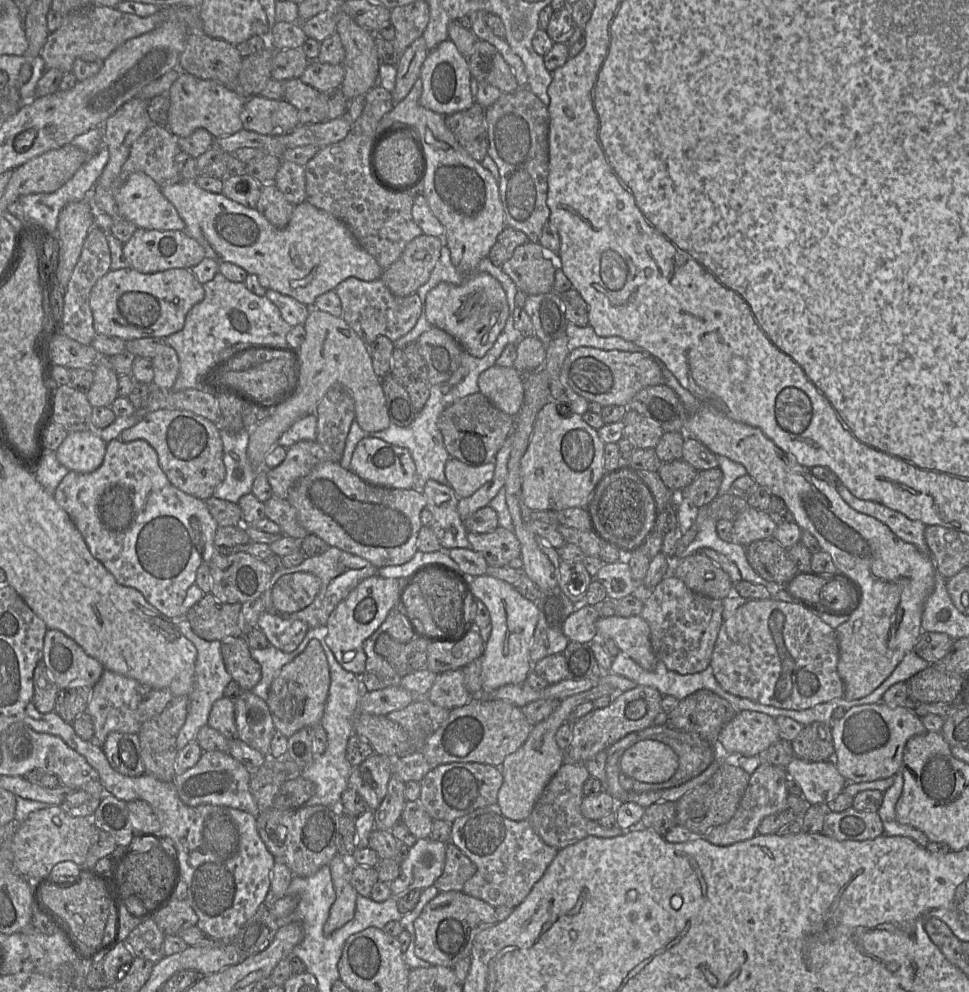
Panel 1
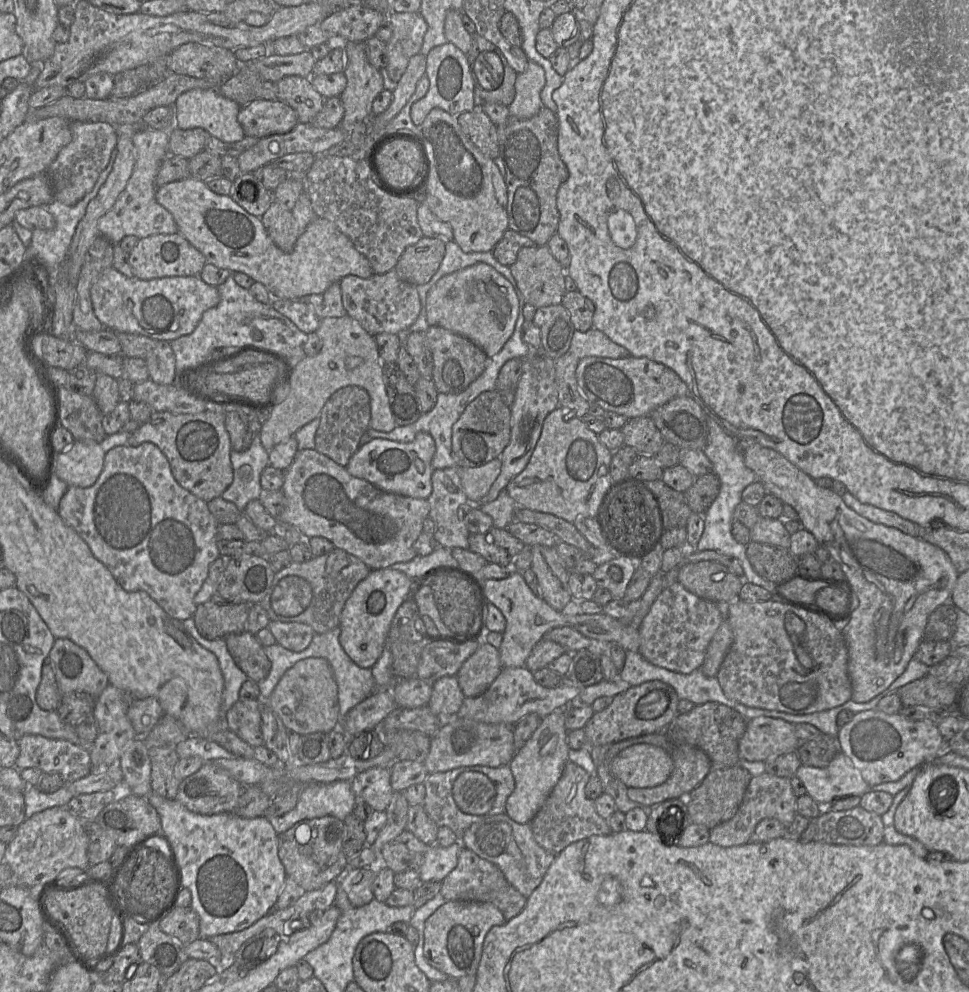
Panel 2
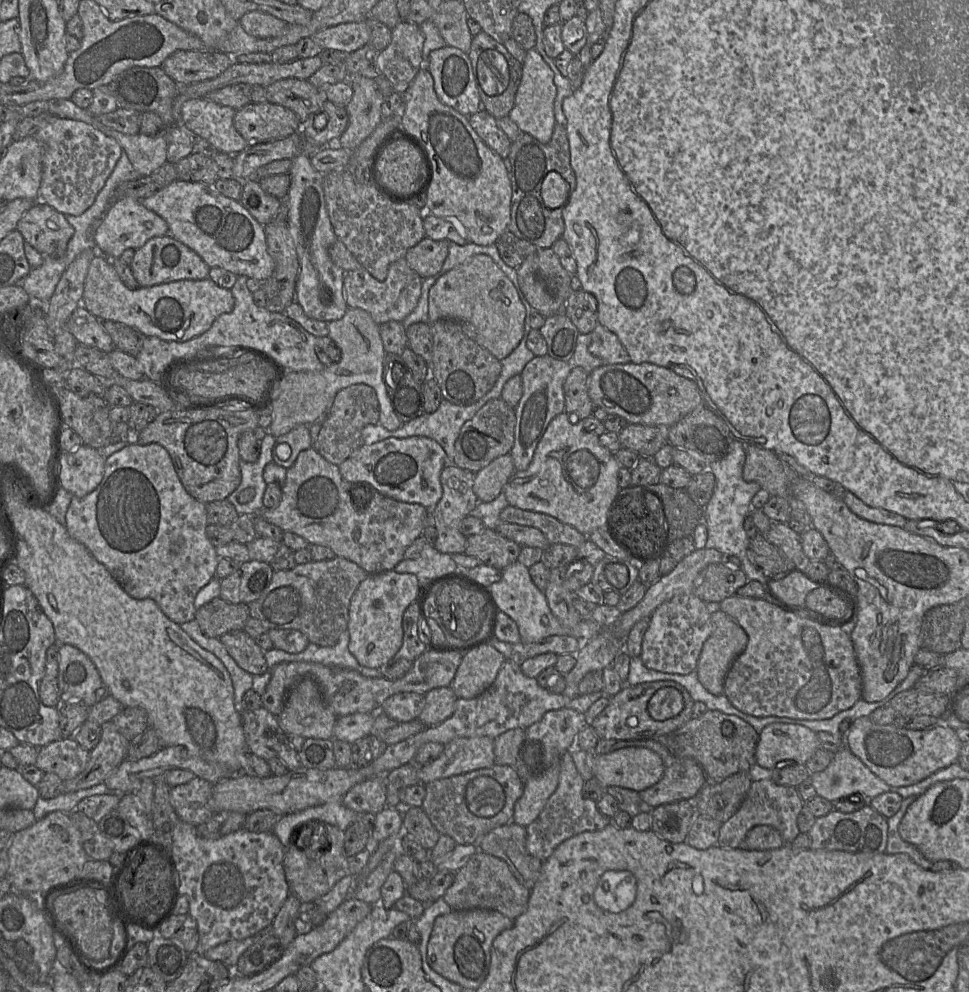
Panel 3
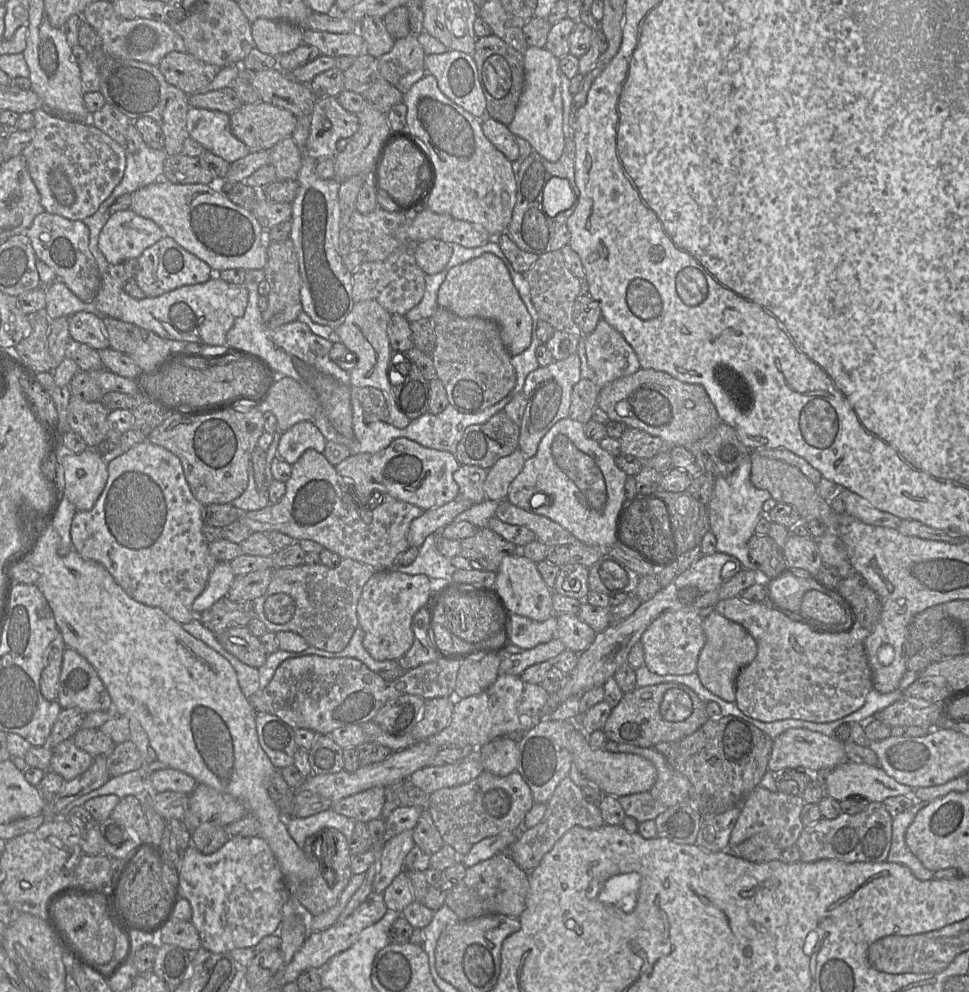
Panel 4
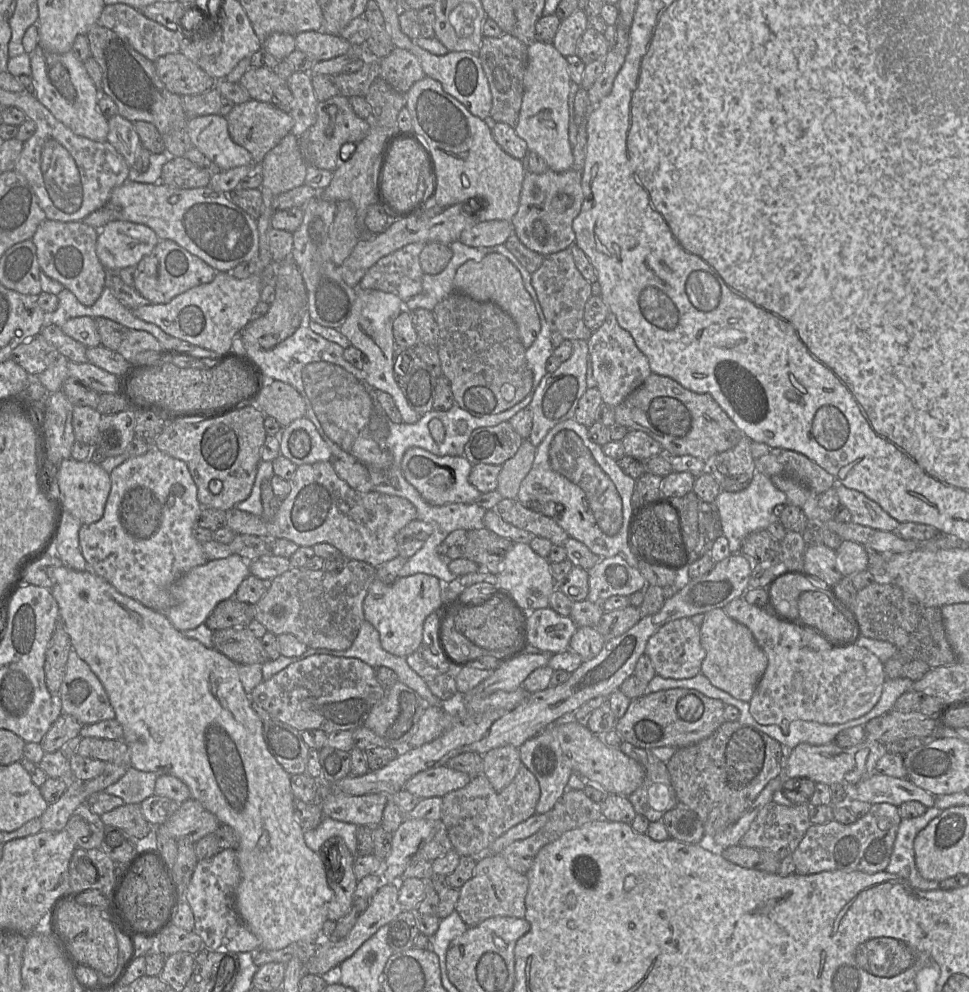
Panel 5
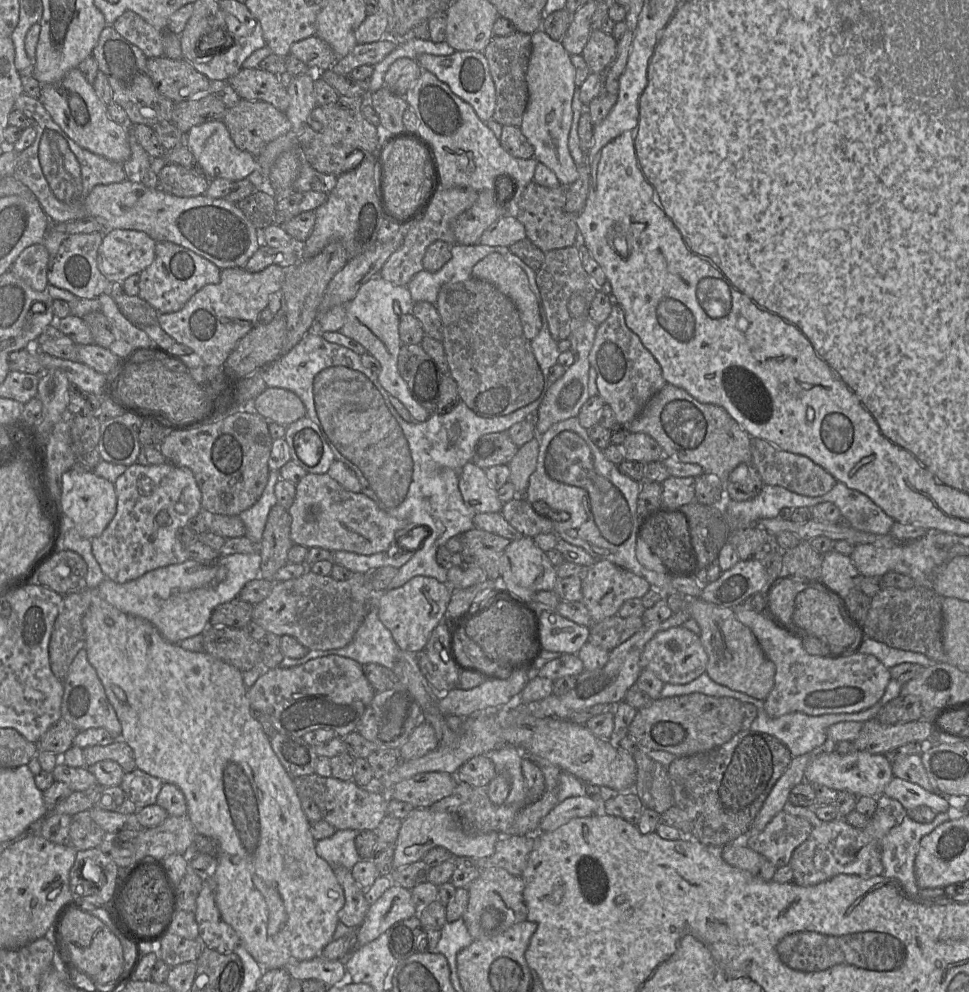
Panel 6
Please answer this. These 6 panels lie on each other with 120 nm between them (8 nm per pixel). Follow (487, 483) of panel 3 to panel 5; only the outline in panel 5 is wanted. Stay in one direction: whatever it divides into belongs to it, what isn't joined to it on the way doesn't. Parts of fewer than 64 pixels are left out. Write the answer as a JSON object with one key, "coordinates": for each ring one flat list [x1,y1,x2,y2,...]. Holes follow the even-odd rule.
{"coordinates":[[524,440,515,455,501,465,496,491,502,498,516,499,521,482,532,467,536,449,529,440]]}

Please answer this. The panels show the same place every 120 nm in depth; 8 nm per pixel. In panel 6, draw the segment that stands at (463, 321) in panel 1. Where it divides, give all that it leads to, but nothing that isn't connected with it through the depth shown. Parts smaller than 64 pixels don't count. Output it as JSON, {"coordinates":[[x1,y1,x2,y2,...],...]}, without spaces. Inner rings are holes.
{"coordinates":[[491,253,473,266,472,277,492,283,508,296,519,311,525,337,536,337,542,322,536,296,522,268,499,253]]}

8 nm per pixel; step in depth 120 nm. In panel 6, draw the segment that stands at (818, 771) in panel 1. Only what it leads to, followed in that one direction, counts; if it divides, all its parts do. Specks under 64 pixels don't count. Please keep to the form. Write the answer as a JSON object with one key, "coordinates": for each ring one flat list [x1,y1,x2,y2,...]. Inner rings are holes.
{"coordinates":[[893,777,883,791,883,795,899,801,906,810,918,806,927,806,937,813,947,812,950,804,945,798,947,794,934,794,921,786]]}

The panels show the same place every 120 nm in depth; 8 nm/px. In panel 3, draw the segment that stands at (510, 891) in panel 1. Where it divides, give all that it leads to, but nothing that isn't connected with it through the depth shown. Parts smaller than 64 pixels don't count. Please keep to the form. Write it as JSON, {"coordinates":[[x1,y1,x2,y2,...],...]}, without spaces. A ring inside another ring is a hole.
{"coordinates":[[512,822,485,834,477,846,479,851,505,861,517,881,531,891,538,880,543,861,528,853,526,836,526,827]]}

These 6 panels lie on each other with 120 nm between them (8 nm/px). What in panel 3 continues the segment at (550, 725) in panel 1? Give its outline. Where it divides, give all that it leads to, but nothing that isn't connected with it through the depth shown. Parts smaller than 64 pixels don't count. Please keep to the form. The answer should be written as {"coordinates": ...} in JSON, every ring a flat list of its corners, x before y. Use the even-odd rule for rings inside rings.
{"coordinates":[[560,764,551,765,540,775,524,781,522,796,514,805,513,822,527,827,541,813,555,792,560,778]]}

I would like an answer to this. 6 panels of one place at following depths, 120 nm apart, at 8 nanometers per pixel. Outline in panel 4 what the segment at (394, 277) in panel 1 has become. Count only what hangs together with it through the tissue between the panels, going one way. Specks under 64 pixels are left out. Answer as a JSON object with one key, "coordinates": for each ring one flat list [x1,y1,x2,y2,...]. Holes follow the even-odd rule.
{"coordinates":[[431,238,414,245,413,253,417,266,426,275,433,275,445,268,451,257,452,248,450,244,438,238]]}

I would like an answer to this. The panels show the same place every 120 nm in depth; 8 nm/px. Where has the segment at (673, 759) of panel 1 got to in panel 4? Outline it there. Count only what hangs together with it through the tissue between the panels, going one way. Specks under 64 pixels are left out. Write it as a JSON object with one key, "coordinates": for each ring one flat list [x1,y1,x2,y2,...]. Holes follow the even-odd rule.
{"coordinates":[[576,725,574,730,569,733,569,745,572,762,605,794,619,798,629,794,648,792,656,782,657,770,651,761,636,754,613,753,604,748,593,748,589,744,588,735]]}

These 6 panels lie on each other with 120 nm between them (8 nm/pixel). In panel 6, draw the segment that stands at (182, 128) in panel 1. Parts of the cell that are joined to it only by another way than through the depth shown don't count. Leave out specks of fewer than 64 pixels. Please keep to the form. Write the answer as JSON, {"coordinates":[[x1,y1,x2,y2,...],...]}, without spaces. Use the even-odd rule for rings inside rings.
{"coordinates":[[222,120,210,121,192,127,185,136,185,143,198,161,203,175,209,180,224,178,231,182,237,182,246,179,258,169,257,158,235,145]]}

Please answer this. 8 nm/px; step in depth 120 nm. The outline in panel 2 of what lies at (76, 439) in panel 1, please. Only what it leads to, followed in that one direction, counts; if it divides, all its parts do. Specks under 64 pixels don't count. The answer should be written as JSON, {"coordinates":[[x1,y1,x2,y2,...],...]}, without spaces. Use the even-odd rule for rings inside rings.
{"coordinates":[[74,441,66,450,58,452,54,473,68,486,92,486,104,467,105,452,100,443]]}

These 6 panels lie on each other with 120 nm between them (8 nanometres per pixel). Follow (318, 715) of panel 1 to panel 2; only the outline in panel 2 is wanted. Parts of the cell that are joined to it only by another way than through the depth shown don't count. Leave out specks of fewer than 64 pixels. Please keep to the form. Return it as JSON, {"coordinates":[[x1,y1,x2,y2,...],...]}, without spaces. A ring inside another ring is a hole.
{"coordinates":[[306,658,298,661,281,677,267,701,270,709,281,719,289,733,300,736,323,733,327,734,341,725,338,705,338,686,329,662,324,658]]}

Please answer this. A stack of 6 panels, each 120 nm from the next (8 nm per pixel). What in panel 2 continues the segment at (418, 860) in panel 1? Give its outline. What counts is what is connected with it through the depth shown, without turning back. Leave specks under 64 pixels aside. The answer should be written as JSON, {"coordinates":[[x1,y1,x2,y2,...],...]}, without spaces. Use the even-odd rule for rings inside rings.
{"coordinates":[[460,841,440,847,436,844,428,846,423,853,424,861,418,870,422,882,442,880,456,867,458,855,463,845]]}

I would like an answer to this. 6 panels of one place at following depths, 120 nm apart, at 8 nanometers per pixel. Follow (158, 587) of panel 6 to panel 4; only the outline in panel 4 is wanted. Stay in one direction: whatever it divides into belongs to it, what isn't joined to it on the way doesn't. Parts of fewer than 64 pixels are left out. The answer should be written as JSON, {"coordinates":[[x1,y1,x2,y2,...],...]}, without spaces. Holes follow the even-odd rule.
{"coordinates":[[218,562,211,572,203,592,195,599,192,609,196,617,218,600,226,597,236,575,229,562]]}

